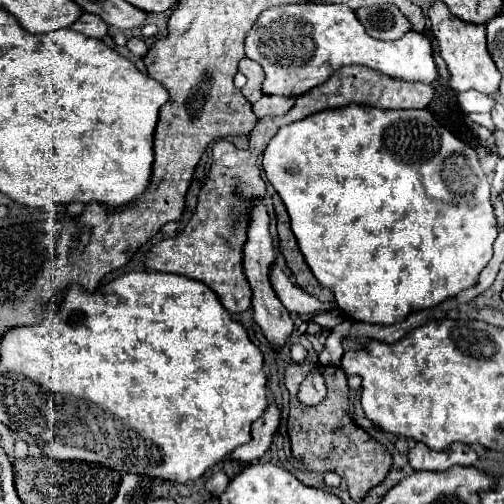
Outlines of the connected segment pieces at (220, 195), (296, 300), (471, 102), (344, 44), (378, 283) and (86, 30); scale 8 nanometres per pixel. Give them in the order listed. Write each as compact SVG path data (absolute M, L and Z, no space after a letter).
M217 140L213 144L213 164L203 182L203 188L199 190L199 202L197 202L195 214L191 216L191 220L187 222L185 230L179 236L161 240L157 246L151 248L151 252L145 258L145 266L149 270L181 274L181 276L207 284L219 296L221 304L233 314L245 312L251 306L251 296L253 296L247 276L243 272L243 246L247 242L247 228L251 222L251 214L249 214L251 204L247 204L247 202L265 196L265 182L261 178L261 172L257 168L255 160L257 160L257 156L251 150L241 150L235 144L231 144L229 140Z
M279 266L271 268L271 284L277 292L281 304L293 312L293 314L315 314L317 310L325 310L325 304L317 298L311 298L311 294L297 288L285 272L281 272Z
M475 90L463 92L457 98L459 98L459 104L465 112L491 112L495 106L495 100L491 96L475 92Z
M299 4L261 14L251 28L251 34L247 34L245 56L259 62L265 70L263 94L279 94L291 98L309 92L311 88L329 80L335 70L351 64L369 66L377 72L383 72L385 76L405 82L431 84L439 76L433 62L433 48L425 34L407 32L395 42L375 40L365 32L363 24L355 16L355 10L343 4Z
M351 104L339 110L325 110L311 114L299 122L281 126L277 134L269 140L263 152L263 170L271 186L277 190L291 216L293 234L297 236L299 248L309 264L311 272L321 286L335 294L335 304L353 320L369 324L395 324L407 318L407 314L423 308L433 308L447 298L457 296L461 290L473 288L479 280L479 272L487 266L493 256L493 242L499 234L497 218L491 206L491 186L481 170L477 152L455 138L447 128L443 128L429 110L379 110L373 106Z
M83 12L83 14L79 16L79 20L77 20L71 28L73 28L75 32L81 32L81 34L91 36L91 38L103 38L103 36L107 34L107 24L105 24L99 16L87 14L87 12Z

